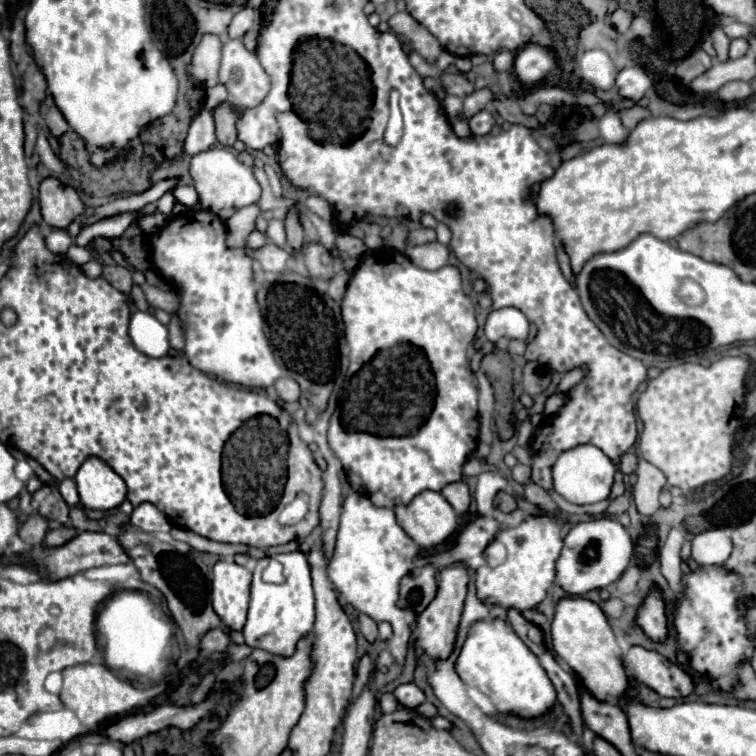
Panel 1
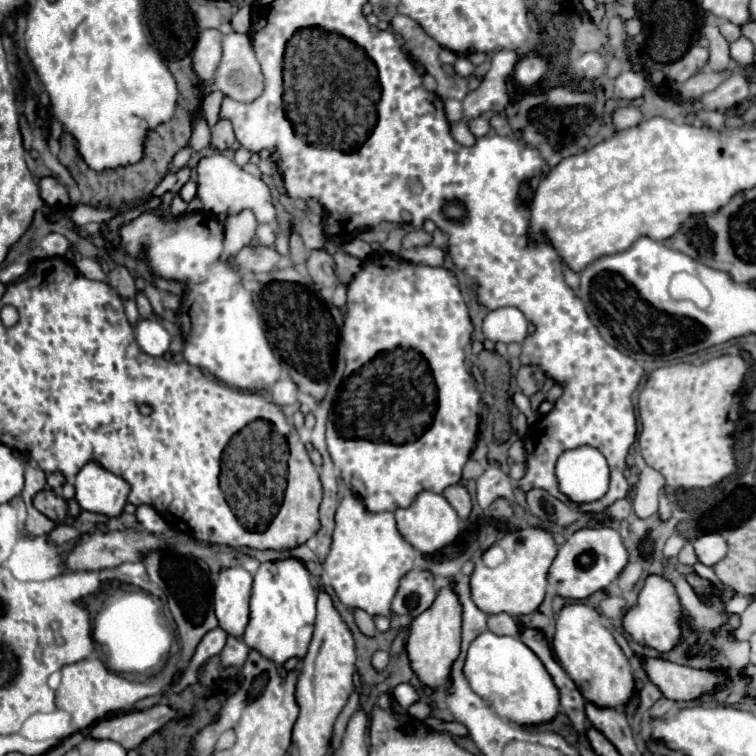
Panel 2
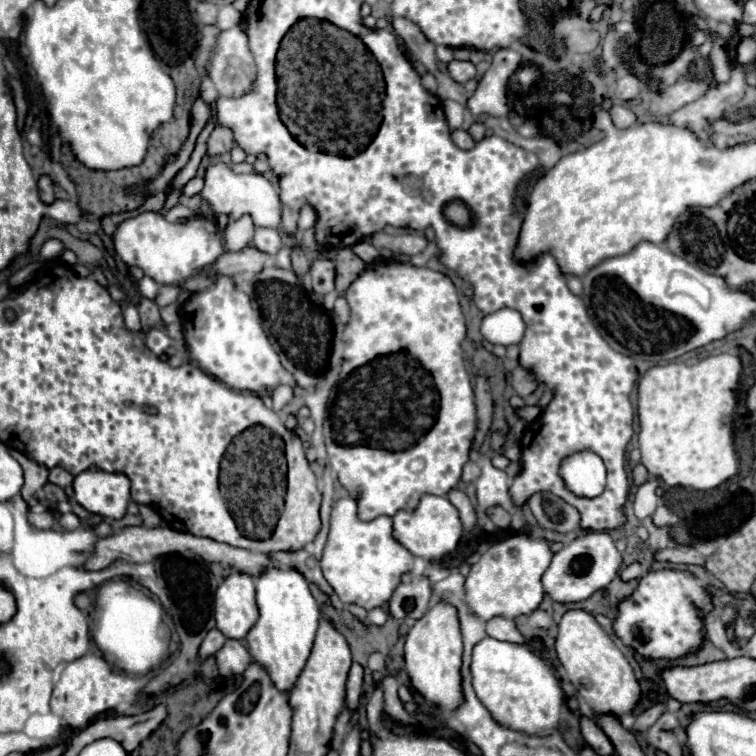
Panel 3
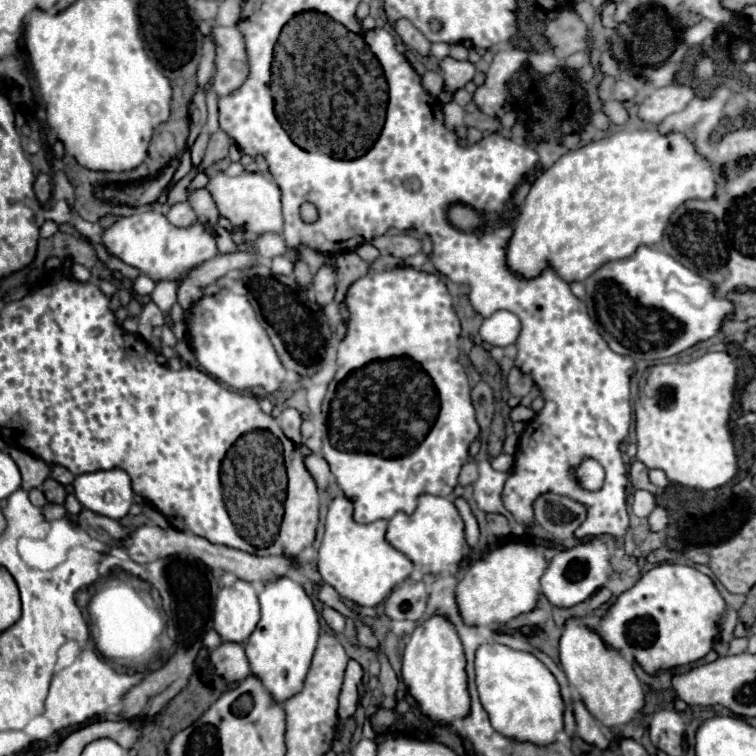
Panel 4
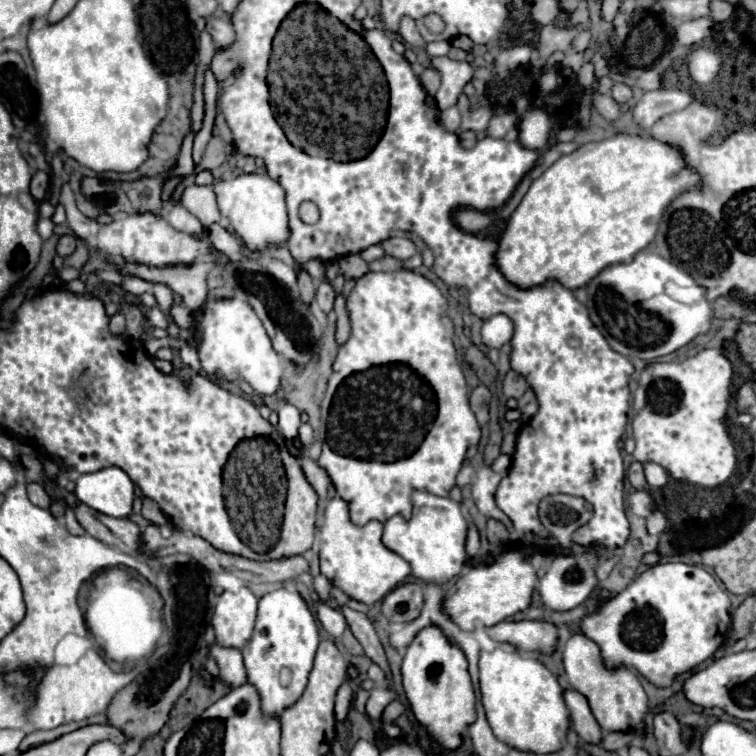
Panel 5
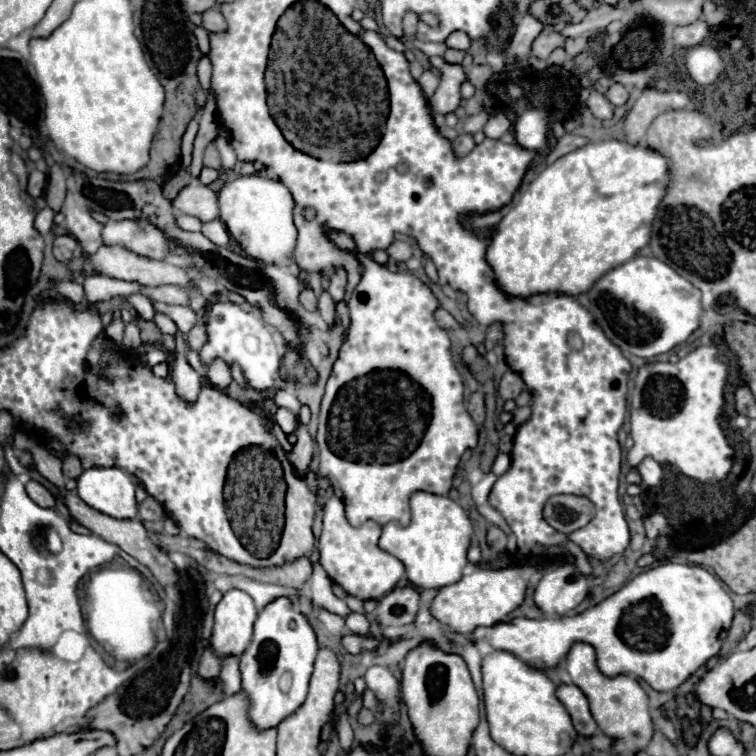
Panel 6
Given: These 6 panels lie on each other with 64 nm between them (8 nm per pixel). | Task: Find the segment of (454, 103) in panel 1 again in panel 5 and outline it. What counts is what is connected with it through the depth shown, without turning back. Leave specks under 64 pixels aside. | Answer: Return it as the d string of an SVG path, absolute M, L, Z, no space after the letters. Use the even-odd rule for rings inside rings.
M456 106L446 108L440 112L440 122L448 132L456 132L460 128L460 112Z

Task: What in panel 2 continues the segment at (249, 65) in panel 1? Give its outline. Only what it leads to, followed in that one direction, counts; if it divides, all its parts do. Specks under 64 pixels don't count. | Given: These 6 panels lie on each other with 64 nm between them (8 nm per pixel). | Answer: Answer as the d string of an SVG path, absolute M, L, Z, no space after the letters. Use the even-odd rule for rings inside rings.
M230 32L222 40L222 60L216 70L216 88L238 102L252 102L264 92L264 74L252 52L250 36Z

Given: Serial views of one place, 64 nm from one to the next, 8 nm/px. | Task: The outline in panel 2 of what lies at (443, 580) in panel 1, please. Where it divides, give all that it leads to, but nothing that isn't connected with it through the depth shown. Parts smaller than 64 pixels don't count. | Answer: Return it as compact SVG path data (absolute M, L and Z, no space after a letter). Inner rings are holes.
M452 580L440 588L434 604L422 612L418 618L414 618L406 642L406 652L410 656L412 670L420 678L422 684L438 688L446 686L450 678L450 666L460 654L460 622L462 622L462 608L460 598L456 592L452 592Z

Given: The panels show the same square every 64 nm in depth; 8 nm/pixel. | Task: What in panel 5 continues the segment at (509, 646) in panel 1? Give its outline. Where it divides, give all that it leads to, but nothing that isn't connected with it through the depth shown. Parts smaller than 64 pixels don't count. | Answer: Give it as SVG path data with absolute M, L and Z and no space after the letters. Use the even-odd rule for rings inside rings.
M498 646L492 652L480 652L480 692L482 692L482 706L486 710L488 724L492 732L496 734L498 740L504 740L512 748L536 752L536 754L548 754L556 752L562 746L562 738L566 738L570 718L568 718L568 708L564 704L564 692L556 680L556 676L536 658L520 652L512 652L504 646Z

